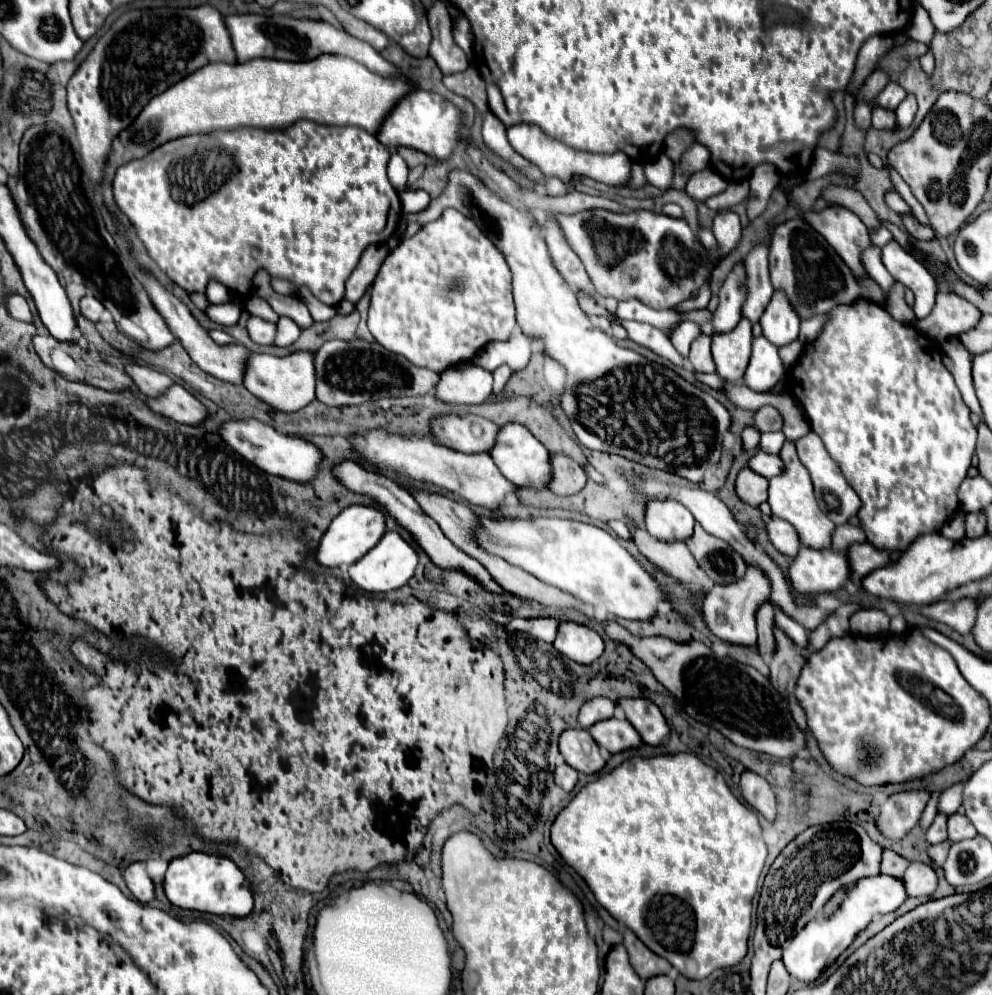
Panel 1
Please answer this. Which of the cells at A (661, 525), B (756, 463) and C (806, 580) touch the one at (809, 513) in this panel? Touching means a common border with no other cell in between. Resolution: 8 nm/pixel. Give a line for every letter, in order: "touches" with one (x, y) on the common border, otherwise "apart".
A: apart
B: touches (784, 467)
C: touches (816, 548)

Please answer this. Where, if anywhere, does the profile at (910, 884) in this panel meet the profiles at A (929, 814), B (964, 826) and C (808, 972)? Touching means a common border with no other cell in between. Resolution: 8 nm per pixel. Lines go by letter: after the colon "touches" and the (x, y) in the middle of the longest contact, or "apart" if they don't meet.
A: apart
B: apart
C: touches (903, 888)

